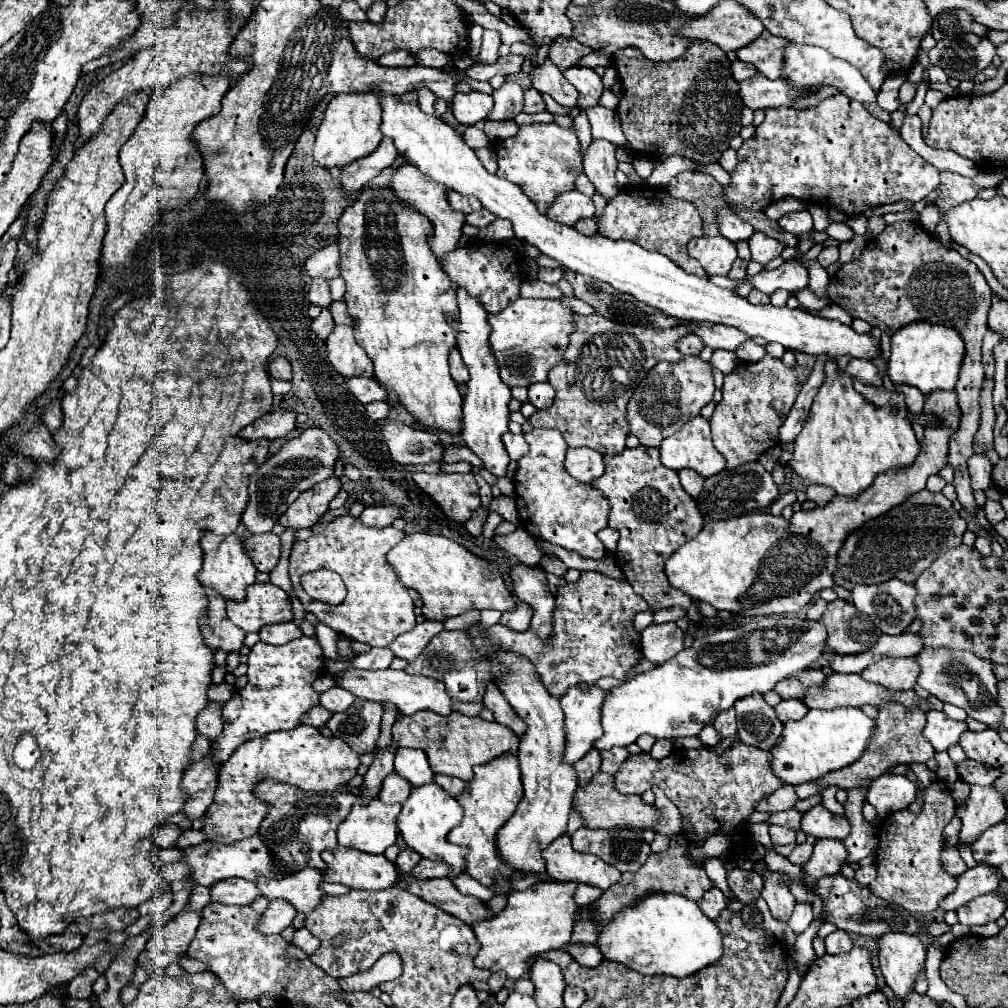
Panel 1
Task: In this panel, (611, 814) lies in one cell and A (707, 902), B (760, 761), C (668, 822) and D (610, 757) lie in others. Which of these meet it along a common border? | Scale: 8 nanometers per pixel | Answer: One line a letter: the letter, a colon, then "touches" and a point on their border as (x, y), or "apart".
A: apart
B: touches (619, 791)
C: touches (660, 815)
D: touches (606, 772)

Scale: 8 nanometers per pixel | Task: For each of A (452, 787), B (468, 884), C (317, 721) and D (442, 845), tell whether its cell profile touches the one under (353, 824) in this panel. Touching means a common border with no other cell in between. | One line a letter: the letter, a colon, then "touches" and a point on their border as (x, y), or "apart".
A: apart
B: apart
C: apart
D: touches (397, 818)

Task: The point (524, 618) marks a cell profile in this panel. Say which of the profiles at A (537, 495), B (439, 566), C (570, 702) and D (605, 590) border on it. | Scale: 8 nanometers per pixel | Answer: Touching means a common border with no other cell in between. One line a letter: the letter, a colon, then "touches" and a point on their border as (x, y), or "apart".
A: apart
B: touches (511, 610)
C: apart
D: touches (513, 629)

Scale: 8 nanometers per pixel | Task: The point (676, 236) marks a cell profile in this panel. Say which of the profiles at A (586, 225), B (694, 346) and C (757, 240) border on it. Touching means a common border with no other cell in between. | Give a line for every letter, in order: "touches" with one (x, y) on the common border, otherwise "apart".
A: touches (597, 225)
B: apart
C: apart

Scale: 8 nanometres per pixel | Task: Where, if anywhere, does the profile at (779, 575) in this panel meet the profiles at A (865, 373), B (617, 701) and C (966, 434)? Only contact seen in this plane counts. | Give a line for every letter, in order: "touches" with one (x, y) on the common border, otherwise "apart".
A: touches (880, 473)
B: touches (774, 615)
C: touches (957, 428)

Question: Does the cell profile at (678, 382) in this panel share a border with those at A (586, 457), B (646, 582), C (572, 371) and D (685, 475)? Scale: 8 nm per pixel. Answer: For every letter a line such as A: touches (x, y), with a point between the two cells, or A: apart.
A: apart
B: touches (648, 445)
C: touches (640, 382)
D: apart

